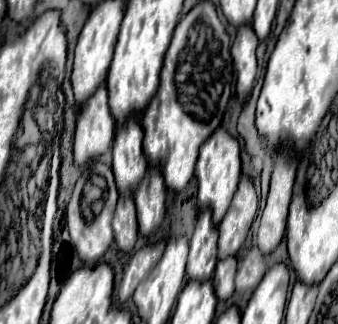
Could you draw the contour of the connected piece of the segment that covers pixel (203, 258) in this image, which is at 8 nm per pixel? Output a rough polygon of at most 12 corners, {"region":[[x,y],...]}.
{"region":[[212,211],[198,215],[186,273],[208,281],[216,267]]}

